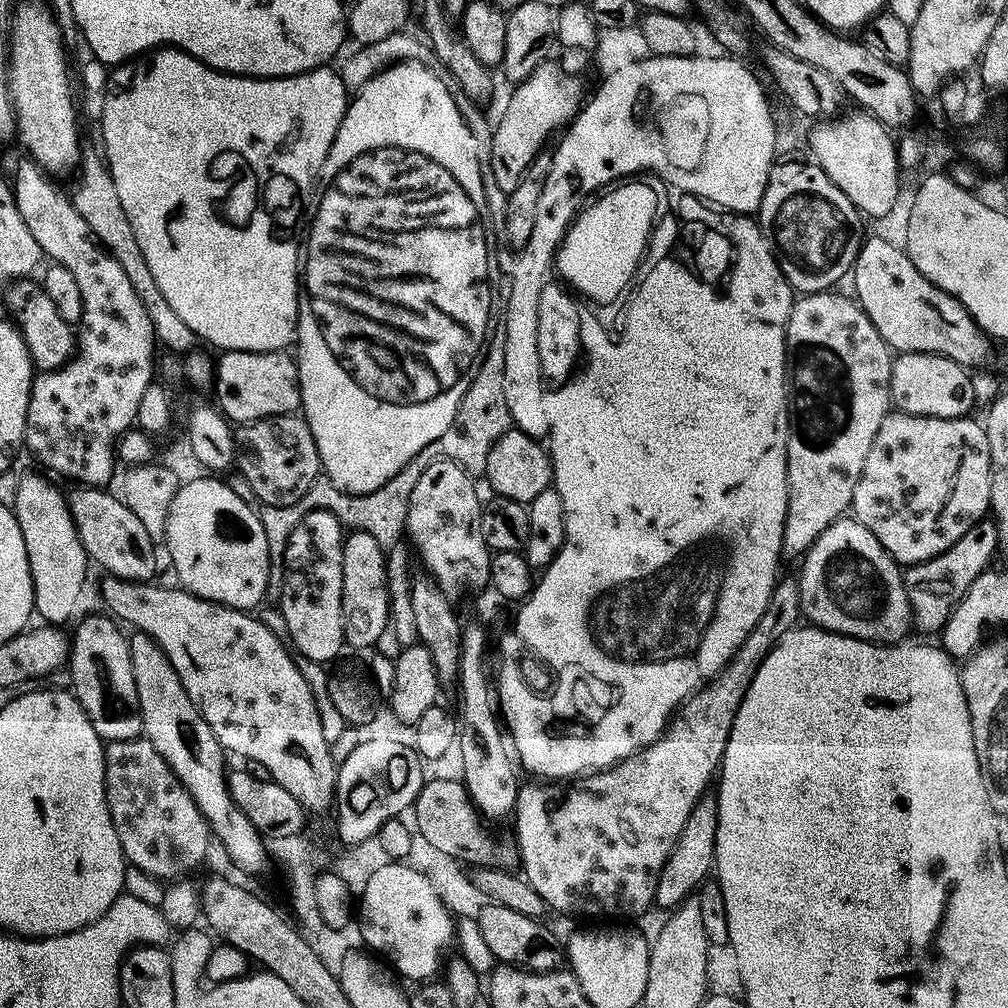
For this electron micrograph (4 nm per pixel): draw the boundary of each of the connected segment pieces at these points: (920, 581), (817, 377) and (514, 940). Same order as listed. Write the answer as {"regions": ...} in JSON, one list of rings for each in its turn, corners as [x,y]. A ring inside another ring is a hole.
{"regions":[[[[985,522],[974,526],[974,530],[970,530],[962,542],[946,550],[946,554],[925,564],[911,565],[904,572],[904,585],[908,588],[915,627],[924,632],[943,633],[956,608],[966,598],[966,594],[970,594],[974,582],[978,582],[978,578],[993,567],[992,559],[997,559],[999,547],[995,523]]],[[[835,291],[820,292],[817,296],[800,296],[792,308],[792,317],[788,323],[788,358],[790,361],[790,420],[794,427],[790,432],[788,450],[788,518],[784,531],[784,556],[799,561],[808,555],[808,551],[816,545],[818,538],[830,530],[830,526],[841,519],[851,509],[854,490],[862,478],[862,470],[866,470],[866,458],[870,458],[870,449],[874,446],[874,438],[878,438],[878,430],[882,430],[882,422],[893,415],[892,402],[892,366],[894,353],[892,348],[878,334],[874,322],[865,314],[863,308],[851,295],[836,296]]],[[[491,902],[483,905],[477,920],[484,939],[499,963],[532,972],[561,971],[565,967],[567,961],[565,945],[546,926],[547,923]]]]}

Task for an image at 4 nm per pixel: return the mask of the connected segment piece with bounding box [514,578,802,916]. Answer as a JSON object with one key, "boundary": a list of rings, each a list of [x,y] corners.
{"boundary":[[[787,578],[781,579],[776,585],[770,606],[766,606],[766,614],[762,614],[762,622],[758,622],[758,626],[750,634],[750,638],[746,638],[746,642],[736,649],[732,663],[719,676],[715,677],[704,691],[697,692],[680,709],[668,731],[664,733],[663,738],[659,742],[661,749],[700,748],[700,756],[679,756],[676,752],[660,752],[661,749],[659,747],[645,748],[643,752],[639,752],[636,756],[632,756],[628,760],[623,760],[621,764],[617,764],[614,768],[609,768],[607,772],[597,772],[591,776],[583,777],[579,782],[573,783],[569,787],[573,788],[569,790],[568,797],[553,812],[552,800],[542,789],[527,788],[527,786],[521,787],[519,804],[514,813],[514,821],[516,820],[516,840],[520,843],[520,858],[524,862],[524,871],[522,872],[528,884],[547,902],[549,909],[553,913],[565,912],[568,916],[644,916],[648,911],[653,911],[662,870],[666,866],[666,862],[670,858],[670,854],[674,850],[674,846],[678,842],[682,830],[686,830],[686,822],[690,822],[690,814],[694,814],[698,802],[709,795],[711,788],[708,787],[711,784],[713,787],[714,781],[717,779],[718,773],[724,763],[724,755],[726,754],[726,746],[730,742],[730,734],[734,730],[734,718],[738,718],[738,710],[742,706],[742,702],[746,698],[746,694],[750,690],[750,686],[762,666],[762,662],[766,662],[766,658],[770,658],[770,654],[782,642],[782,638],[786,638],[789,632],[793,631],[801,623],[801,620],[802,594],[800,593],[800,581],[796,578],[793,578],[793,580],[787,580]]]}

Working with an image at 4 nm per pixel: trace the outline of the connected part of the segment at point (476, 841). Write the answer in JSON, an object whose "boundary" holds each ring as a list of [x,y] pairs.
{"boundary":[[[440,778],[427,781],[414,807],[414,815],[416,814],[418,822],[417,831],[436,846],[437,851],[462,864],[468,862],[473,867],[497,865],[500,856],[490,845],[482,826],[481,815],[472,803],[465,783],[457,780]]]}

